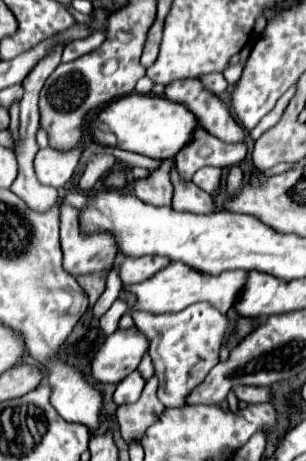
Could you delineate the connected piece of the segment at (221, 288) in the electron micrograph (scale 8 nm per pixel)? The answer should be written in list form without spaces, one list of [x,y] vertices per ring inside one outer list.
[[[171,262],[169,266],[161,268],[161,272],[157,272],[149,280],[145,280],[141,284],[133,284],[133,286],[123,286],[121,292],[123,294],[133,292],[133,296],[135,296],[133,308],[141,308],[141,310],[153,312],[153,314],[181,312],[181,310],[185,310],[187,306],[191,306],[195,302],[209,302],[221,314],[227,314],[227,310],[235,304],[237,296],[241,294],[243,286],[245,286],[245,280],[247,280],[245,270],[221,272],[219,276],[211,276],[211,274],[205,274],[205,272],[197,272],[195,268],[189,268],[187,264]]]

